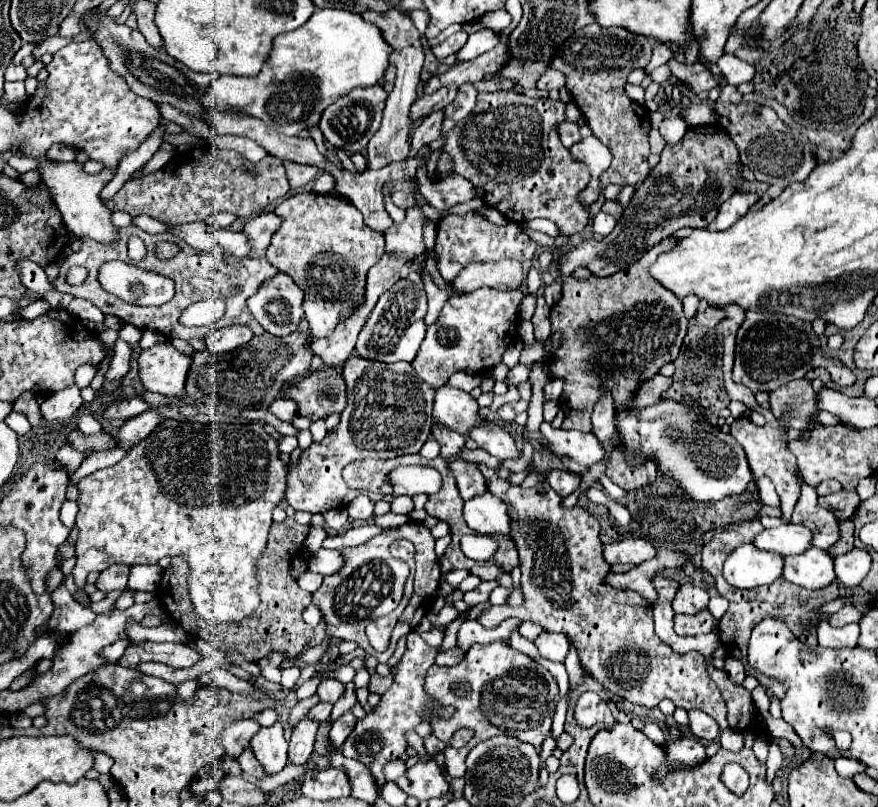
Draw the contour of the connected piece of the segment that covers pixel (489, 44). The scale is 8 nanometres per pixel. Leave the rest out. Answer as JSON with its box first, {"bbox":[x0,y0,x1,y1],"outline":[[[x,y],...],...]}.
{"bbox":[458,29,500,61],"outline":[[[480,29],[480,31],[472,33],[468,43],[464,45],[464,49],[458,51],[458,59],[460,61],[476,59],[476,55],[486,53],[488,49],[496,47],[496,43],[500,43],[500,33],[498,31],[494,31],[494,29]]]}

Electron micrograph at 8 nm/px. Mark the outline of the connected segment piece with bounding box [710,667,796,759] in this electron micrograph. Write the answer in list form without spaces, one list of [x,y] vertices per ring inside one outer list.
[[[710,667],[710,677],[712,681],[718,685],[724,701],[726,701],[726,707],[728,707],[728,723],[734,731],[738,733],[752,733],[756,737],[764,737],[768,741],[768,745],[778,745],[782,755],[788,757],[788,759],[794,759],[796,755],[796,749],[794,745],[788,741],[788,739],[778,739],[778,737],[770,737],[760,719],[758,719],[758,713],[756,713],[756,707],[754,707],[754,701],[752,701],[752,695],[750,691],[746,691],[742,685],[734,685],[726,675],[724,671],[718,671],[714,667]]]

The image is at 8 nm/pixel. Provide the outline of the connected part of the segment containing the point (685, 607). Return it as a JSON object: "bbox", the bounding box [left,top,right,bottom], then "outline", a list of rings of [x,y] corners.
{"bbox":[674,583,708,613],"outline":[[[680,583],[676,595],[674,595],[674,611],[676,613],[698,613],[708,605],[708,593],[706,589],[692,585],[692,583]]]}

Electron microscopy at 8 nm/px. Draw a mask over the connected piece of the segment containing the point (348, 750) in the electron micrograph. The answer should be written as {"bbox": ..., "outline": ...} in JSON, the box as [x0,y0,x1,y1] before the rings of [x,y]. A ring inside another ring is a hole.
{"bbox":[342,631,456,787],"outline":[[[416,631],[407,635],[406,653],[400,661],[400,669],[394,677],[392,687],[380,697],[380,703],[372,711],[366,713],[366,717],[358,719],[354,731],[348,735],[348,739],[342,745],[342,753],[346,757],[360,759],[372,769],[376,781],[380,781],[380,787],[386,783],[386,779],[380,773],[382,765],[406,753],[408,749],[406,733],[414,731],[414,727],[424,721],[424,711],[430,711],[430,717],[444,717],[444,719],[456,713],[454,707],[444,707],[444,705],[438,707],[436,701],[432,701],[432,697],[424,691],[424,679],[426,679],[428,669],[434,665],[436,655],[438,655],[438,649],[422,641],[422,637]]]}

